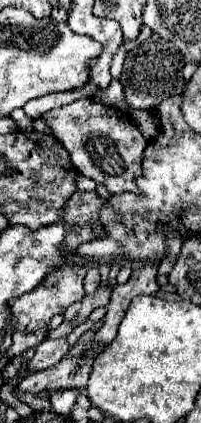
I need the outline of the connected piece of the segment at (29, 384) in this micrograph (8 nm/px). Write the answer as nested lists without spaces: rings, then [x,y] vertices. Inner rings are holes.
[[[84,332],[62,362],[58,362],[54,368],[48,368],[46,372],[30,372],[30,376],[18,384],[18,390],[40,394],[44,390],[54,392],[60,388],[84,388],[88,382],[90,366],[82,364],[82,352],[86,352],[86,344],[90,344],[90,340],[94,340],[94,332]]]

